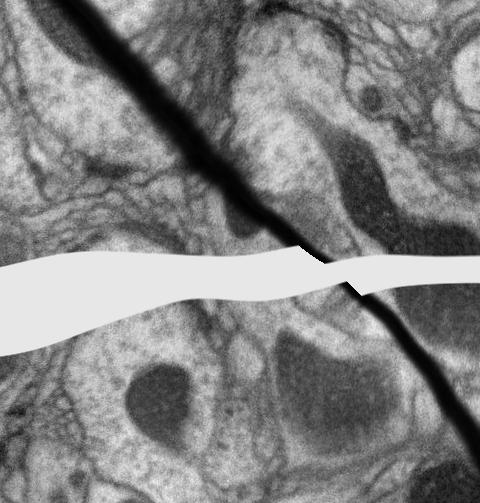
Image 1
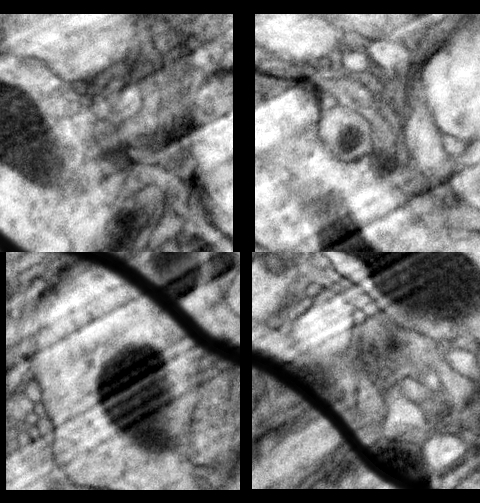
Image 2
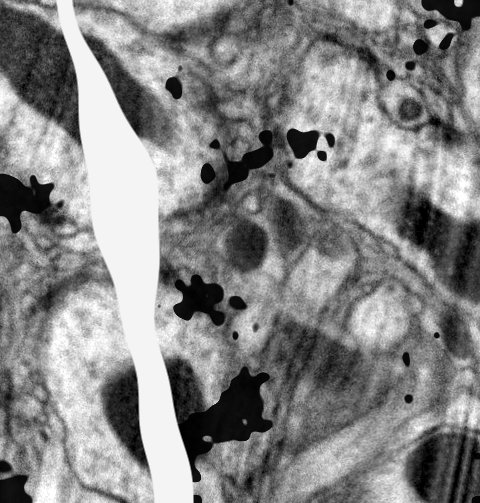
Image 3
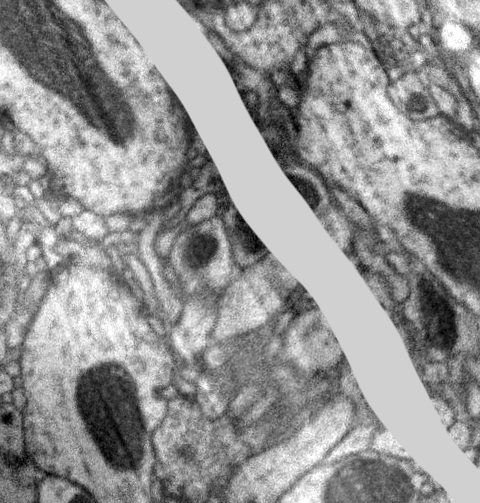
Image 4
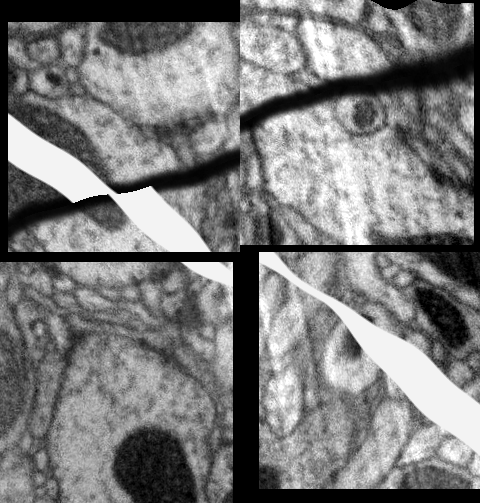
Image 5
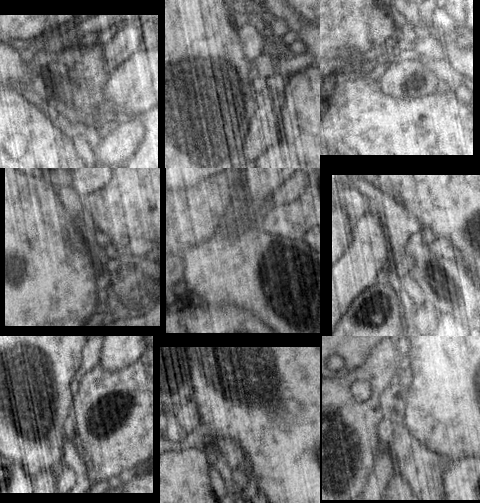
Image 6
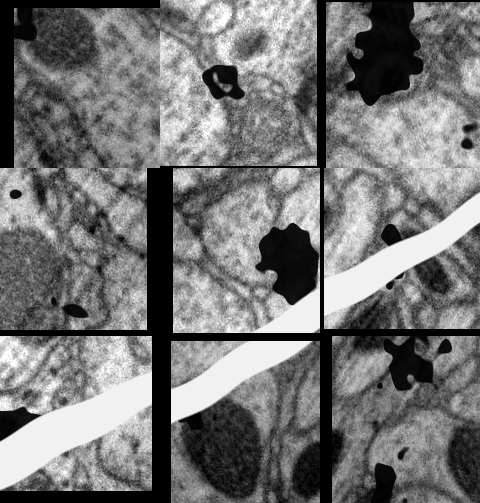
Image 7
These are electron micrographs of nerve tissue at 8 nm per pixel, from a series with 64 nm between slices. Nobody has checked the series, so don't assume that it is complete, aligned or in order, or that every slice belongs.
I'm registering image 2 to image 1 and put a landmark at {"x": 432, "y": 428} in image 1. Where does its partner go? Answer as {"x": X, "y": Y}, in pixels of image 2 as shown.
{"x": 374, "y": 419}

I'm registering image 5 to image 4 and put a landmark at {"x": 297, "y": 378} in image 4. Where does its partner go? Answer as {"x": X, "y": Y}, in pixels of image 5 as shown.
{"x": 346, "y": 393}

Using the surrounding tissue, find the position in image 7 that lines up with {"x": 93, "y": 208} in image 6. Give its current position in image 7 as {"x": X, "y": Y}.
{"x": 215, "y": 51}

